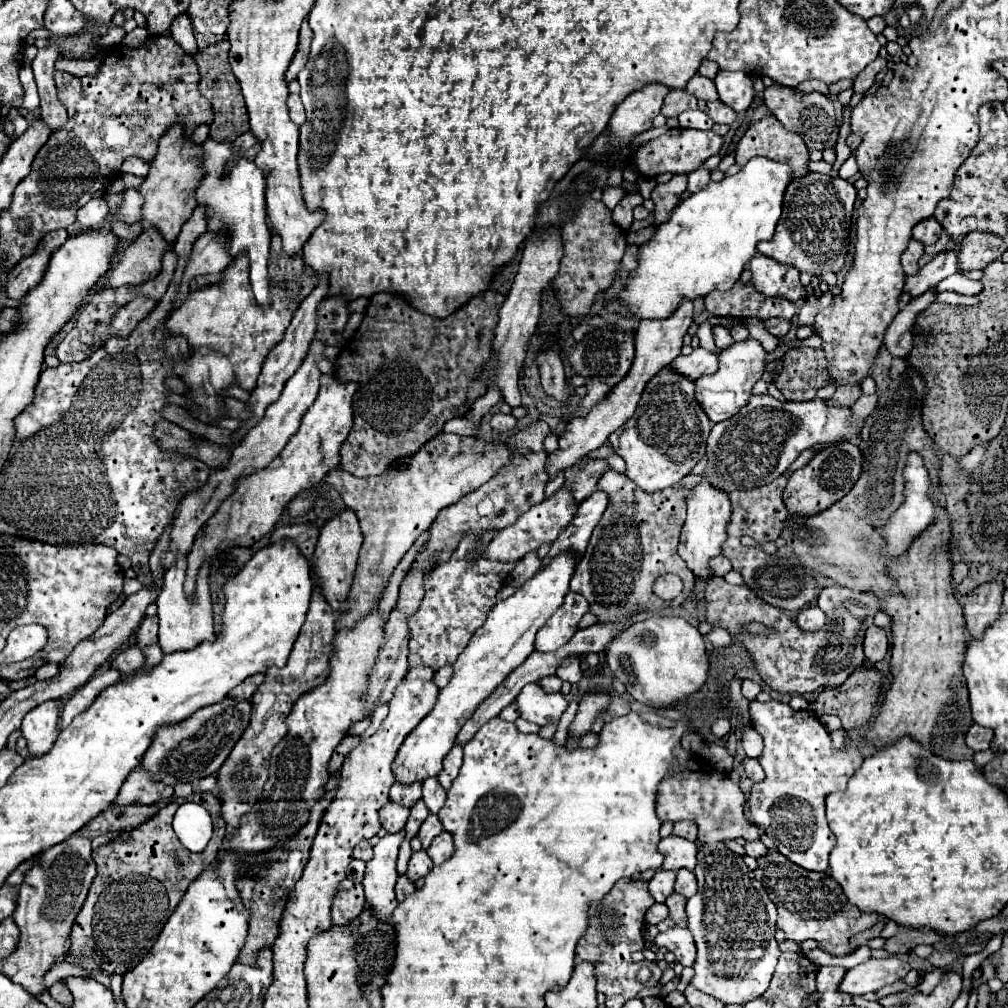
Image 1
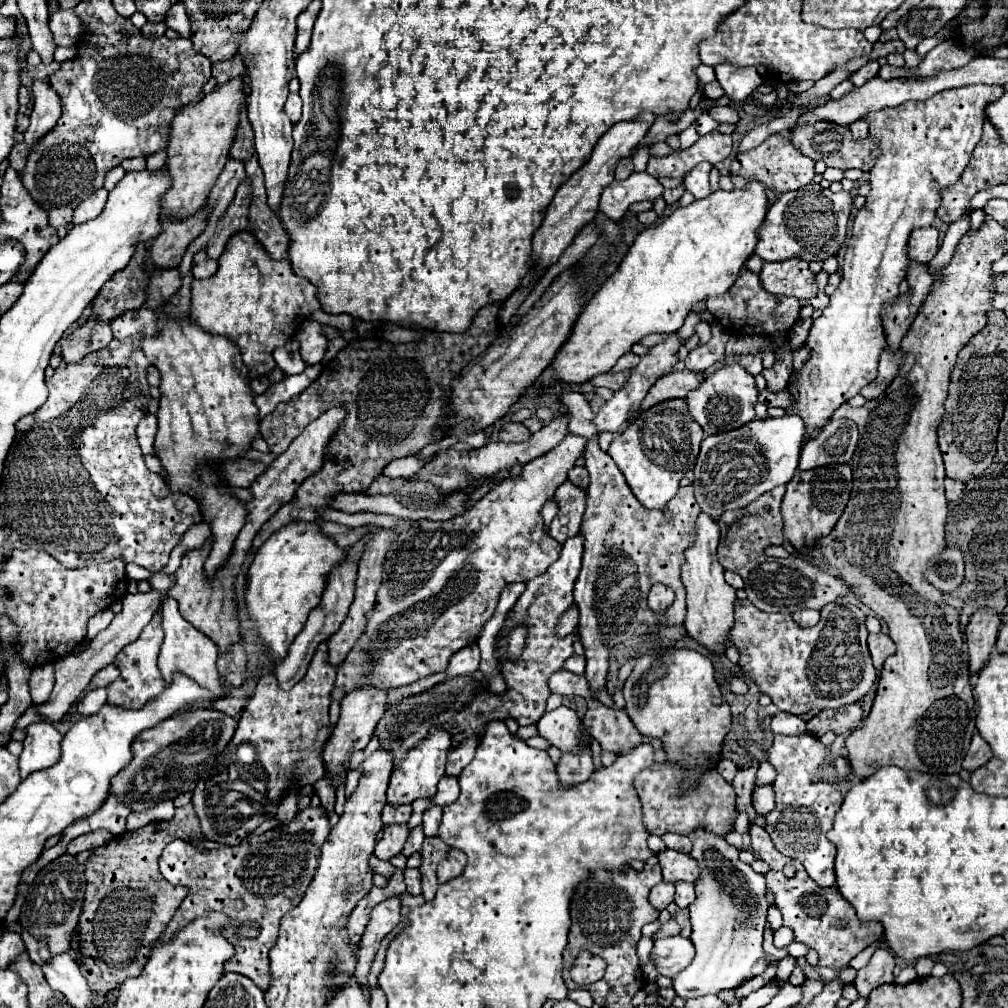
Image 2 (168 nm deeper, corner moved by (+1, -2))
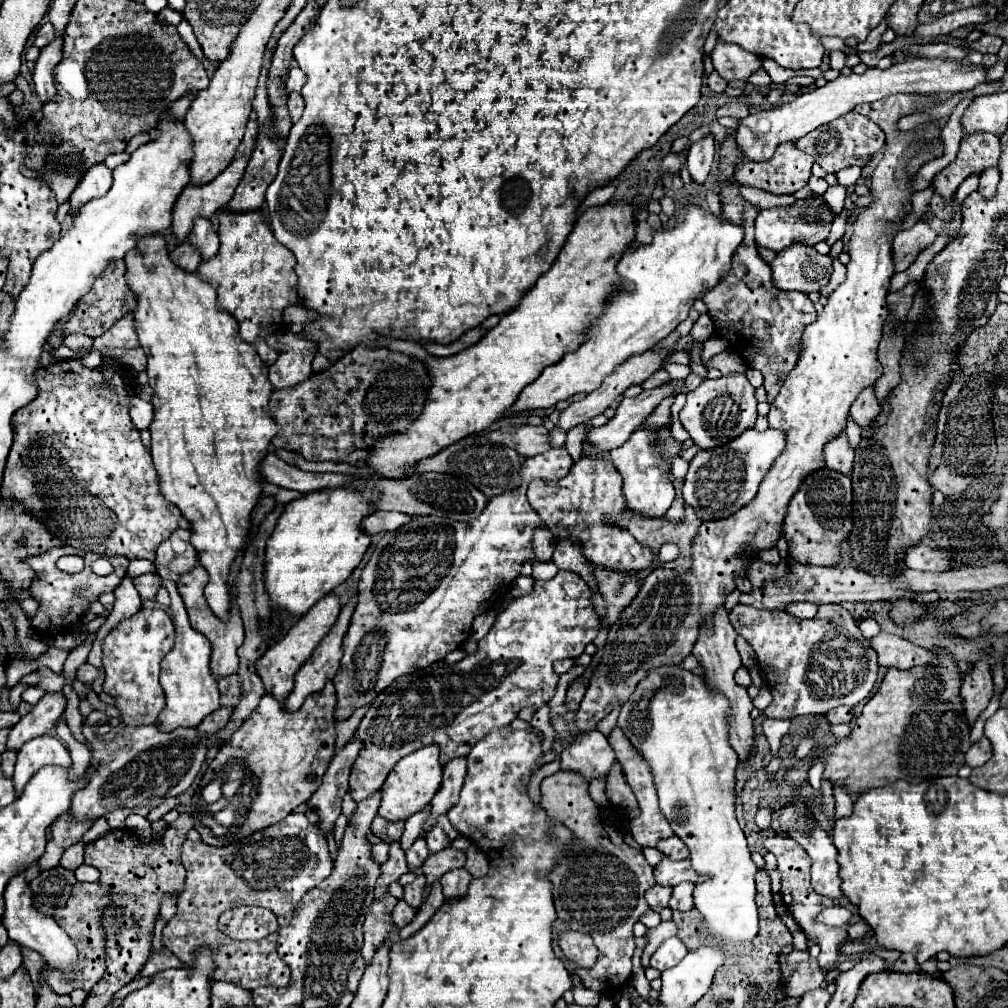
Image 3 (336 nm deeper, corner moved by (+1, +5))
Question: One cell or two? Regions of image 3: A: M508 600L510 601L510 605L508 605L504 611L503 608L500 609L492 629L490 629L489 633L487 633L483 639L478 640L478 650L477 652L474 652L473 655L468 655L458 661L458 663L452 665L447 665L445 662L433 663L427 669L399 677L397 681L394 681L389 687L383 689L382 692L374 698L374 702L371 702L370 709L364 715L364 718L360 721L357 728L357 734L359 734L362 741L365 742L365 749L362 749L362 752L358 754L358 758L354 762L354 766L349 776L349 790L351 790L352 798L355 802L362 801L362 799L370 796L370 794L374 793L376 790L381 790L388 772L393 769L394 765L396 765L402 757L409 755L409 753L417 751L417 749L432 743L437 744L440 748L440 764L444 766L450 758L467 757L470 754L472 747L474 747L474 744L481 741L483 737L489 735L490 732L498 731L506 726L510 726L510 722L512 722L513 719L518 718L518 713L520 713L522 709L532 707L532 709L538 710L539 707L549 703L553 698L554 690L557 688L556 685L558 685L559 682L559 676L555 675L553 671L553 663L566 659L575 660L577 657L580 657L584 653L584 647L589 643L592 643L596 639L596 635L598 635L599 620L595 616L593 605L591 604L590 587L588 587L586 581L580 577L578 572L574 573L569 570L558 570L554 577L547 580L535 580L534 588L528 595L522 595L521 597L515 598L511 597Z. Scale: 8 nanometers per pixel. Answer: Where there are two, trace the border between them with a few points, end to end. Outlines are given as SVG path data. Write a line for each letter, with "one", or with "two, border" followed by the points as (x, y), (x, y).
A: one

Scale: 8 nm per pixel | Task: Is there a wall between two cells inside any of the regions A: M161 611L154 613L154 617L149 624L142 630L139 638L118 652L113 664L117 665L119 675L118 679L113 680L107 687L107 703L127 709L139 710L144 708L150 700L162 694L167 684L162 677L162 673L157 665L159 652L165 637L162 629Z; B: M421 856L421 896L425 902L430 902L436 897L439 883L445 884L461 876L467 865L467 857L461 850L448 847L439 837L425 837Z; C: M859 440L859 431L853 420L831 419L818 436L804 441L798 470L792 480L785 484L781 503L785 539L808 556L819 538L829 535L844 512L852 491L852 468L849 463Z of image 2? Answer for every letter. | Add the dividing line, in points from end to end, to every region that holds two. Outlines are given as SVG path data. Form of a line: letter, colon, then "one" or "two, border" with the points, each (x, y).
A: one
B: two, border (451, 848), (446, 857), (437, 866), (436, 878), (439, 882)
C: two, border (848, 464), (837, 463), (798, 470)

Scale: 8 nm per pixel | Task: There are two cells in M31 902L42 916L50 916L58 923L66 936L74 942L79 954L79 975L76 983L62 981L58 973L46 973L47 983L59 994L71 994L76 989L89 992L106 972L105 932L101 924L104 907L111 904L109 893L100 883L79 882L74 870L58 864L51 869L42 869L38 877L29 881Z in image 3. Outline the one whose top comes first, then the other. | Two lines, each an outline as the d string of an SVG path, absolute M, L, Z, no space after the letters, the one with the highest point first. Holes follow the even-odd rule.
M58 864L51 869L42 869L38 877L29 881L31 902L42 916L53 917L54 913L69 901L73 887L79 883L74 870Z
M79 882L74 885L73 892L66 905L54 913L54 921L64 929L66 936L74 942L79 954L79 975L76 983L62 981L62 977L58 977L58 973L46 973L47 983L55 993L71 994L76 989L89 992L106 972L105 932L101 924L101 915L104 907L109 904L111 904L109 893L100 883Z

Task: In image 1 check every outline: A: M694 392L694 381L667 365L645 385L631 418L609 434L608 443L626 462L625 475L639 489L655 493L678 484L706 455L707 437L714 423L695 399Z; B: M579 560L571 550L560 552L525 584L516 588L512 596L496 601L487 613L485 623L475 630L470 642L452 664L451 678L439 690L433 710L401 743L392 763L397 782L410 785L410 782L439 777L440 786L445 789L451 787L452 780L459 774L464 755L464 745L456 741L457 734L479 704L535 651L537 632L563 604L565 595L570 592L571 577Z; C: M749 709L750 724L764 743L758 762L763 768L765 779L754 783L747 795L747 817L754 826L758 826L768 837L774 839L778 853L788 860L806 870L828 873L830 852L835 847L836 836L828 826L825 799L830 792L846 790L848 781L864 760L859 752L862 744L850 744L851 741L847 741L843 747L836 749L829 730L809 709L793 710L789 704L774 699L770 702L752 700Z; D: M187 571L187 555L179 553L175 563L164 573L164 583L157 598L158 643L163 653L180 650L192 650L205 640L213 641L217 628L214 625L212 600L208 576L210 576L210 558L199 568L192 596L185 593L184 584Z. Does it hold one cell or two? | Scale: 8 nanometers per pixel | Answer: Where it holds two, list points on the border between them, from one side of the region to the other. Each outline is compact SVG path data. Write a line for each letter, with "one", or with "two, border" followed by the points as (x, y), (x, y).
A: one
B: two, border (456, 741), (442, 759), (442, 767), (438, 771), (438, 776)
C: one
D: one

